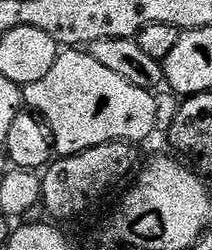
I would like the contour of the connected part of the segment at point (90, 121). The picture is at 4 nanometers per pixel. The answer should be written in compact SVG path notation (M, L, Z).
M68 48L57 53L54 68L34 84L23 87L24 105L46 123L55 153L62 158L107 142L141 144L157 133L156 94L126 84L122 76L98 64L91 52Z

